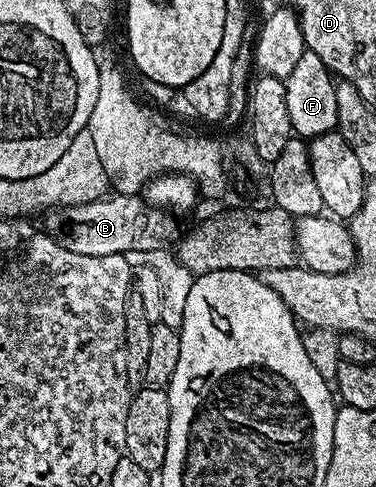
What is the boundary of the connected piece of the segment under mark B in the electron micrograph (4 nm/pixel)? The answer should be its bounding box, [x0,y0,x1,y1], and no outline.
[45,193,181,257]

